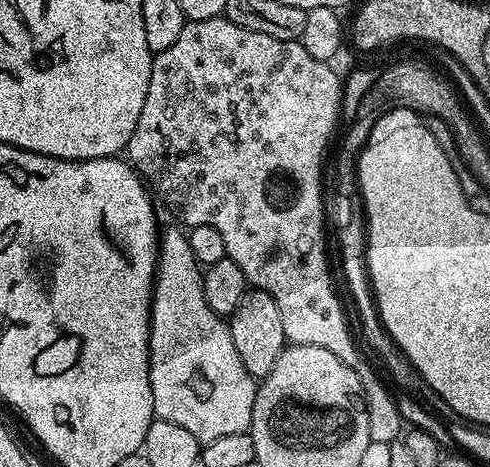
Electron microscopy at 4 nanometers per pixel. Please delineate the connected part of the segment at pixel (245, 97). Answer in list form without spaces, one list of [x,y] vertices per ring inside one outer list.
[[[225,16],[195,22],[187,21],[176,44],[172,44],[172,48],[164,48],[164,52],[153,55],[153,60],[152,76],[148,80],[148,96],[144,96],[144,108],[140,111],[140,120],[136,120],[136,132],[132,132],[130,143],[124,151],[130,165],[141,175],[145,185],[170,205],[171,212],[179,214],[186,221],[187,227],[211,226],[216,228],[216,232],[220,232],[224,240],[226,257],[240,264],[240,272],[244,272],[247,283],[253,289],[268,292],[272,300],[276,300],[280,316],[284,316],[287,343],[316,344],[320,348],[328,348],[328,352],[340,356],[344,364],[354,369],[356,376],[360,376],[362,392],[366,396],[366,411],[370,413],[371,442],[395,441],[404,430],[404,421],[397,410],[395,395],[386,391],[386,386],[378,379],[377,372],[362,359],[361,352],[354,347],[354,338],[350,335],[350,326],[346,323],[342,302],[334,291],[333,280],[330,279],[330,266],[326,263],[326,238],[322,235],[322,153],[326,150],[326,141],[329,140],[334,125],[340,122],[343,83],[340,74],[338,78],[330,62],[321,62],[312,57],[301,41],[276,40],[273,36],[263,36],[261,32],[248,32],[248,28],[232,24],[232,20]]]

